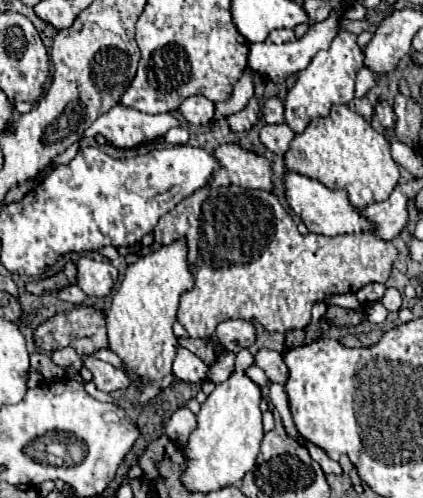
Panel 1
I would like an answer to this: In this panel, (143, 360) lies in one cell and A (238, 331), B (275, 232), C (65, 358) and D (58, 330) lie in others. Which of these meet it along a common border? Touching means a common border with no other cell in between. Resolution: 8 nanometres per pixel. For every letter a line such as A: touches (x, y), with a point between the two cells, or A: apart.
A: apart
B: touches (189, 270)
C: apart
D: touches (106, 329)

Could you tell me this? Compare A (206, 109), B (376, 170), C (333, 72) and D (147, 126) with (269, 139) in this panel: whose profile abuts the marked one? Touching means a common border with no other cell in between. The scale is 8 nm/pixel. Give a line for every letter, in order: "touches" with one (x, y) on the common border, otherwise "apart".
A: apart
B: touches (289, 144)
C: touches (290, 127)
D: apart

